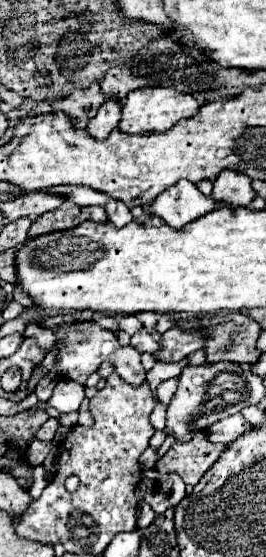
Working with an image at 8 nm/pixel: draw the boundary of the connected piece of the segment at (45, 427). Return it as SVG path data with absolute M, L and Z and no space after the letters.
M48 418L48 420L42 424L42 428L34 434L34 438L36 438L36 440L46 440L46 442L50 442L50 440L54 438L54 434L56 434L56 428L58 428L58 420L56 420L56 418Z

